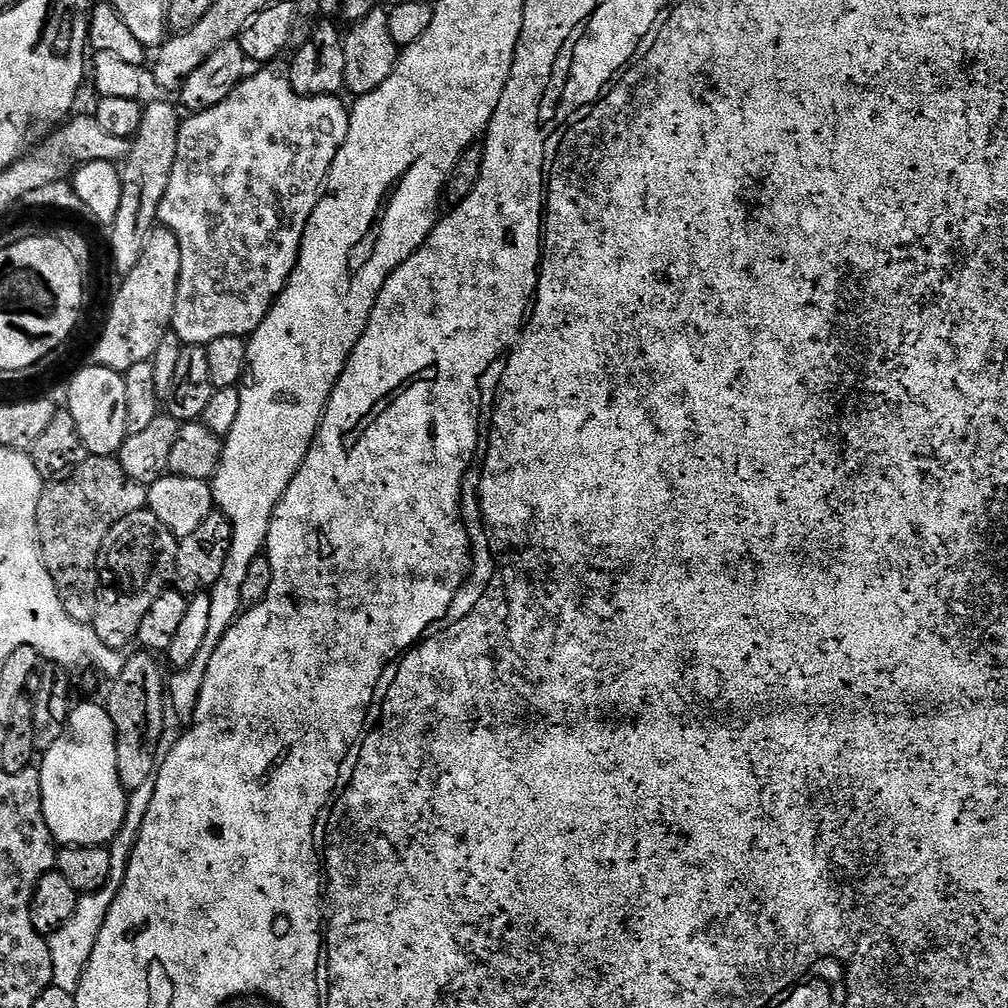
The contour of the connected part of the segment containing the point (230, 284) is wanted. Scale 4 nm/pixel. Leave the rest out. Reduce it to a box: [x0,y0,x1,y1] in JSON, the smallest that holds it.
[159,66,349,346]

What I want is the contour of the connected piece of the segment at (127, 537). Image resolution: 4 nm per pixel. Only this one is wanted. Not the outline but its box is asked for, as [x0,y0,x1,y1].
[94,510,179,650]

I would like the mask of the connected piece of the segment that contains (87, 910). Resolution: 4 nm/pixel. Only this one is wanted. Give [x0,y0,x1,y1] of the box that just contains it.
[48,779,155,993]

